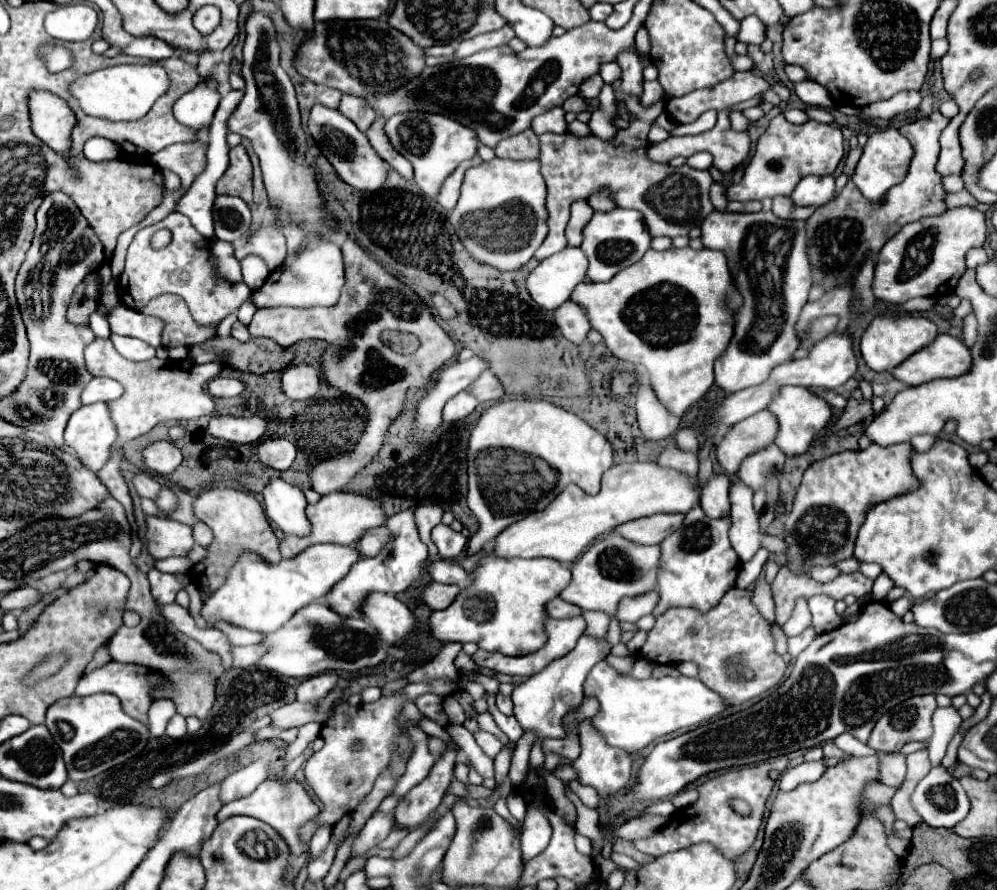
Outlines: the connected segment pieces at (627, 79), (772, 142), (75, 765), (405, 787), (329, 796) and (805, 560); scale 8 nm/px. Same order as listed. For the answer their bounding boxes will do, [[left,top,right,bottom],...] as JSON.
[[618,53,642,97],[728,115,845,201],[46,693,150,781],[392,729,436,797],[300,680,462,841],[784,443,920,575]]

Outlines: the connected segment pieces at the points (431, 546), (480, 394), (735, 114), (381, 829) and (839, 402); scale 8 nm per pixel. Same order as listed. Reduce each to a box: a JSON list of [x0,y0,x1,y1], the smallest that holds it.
[[416,505,444,558],[468,371,504,401],[730,111,750,131],[352,811,394,857],[810,389,847,411]]

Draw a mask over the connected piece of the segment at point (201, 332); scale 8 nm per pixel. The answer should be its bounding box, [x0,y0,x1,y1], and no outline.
[140,295,216,349]

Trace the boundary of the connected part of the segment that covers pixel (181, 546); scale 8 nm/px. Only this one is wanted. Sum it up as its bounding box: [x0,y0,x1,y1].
[146,515,194,559]

